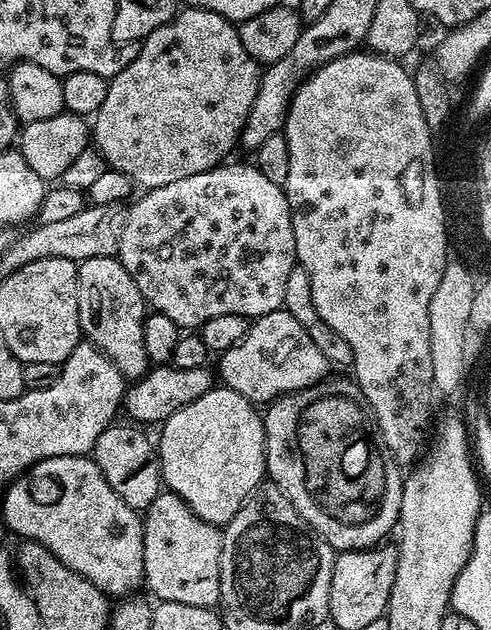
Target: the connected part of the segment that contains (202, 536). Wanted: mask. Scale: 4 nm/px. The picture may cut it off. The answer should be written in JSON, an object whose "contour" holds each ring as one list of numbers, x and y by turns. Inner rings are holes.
{"contour":[[161,491,148,509,143,510,144,523,144,579,150,592,156,596,157,602,169,601,182,603,191,607,212,609,220,604,220,572,222,571,222,539,223,532,217,526,206,523,190,511,176,493]]}

